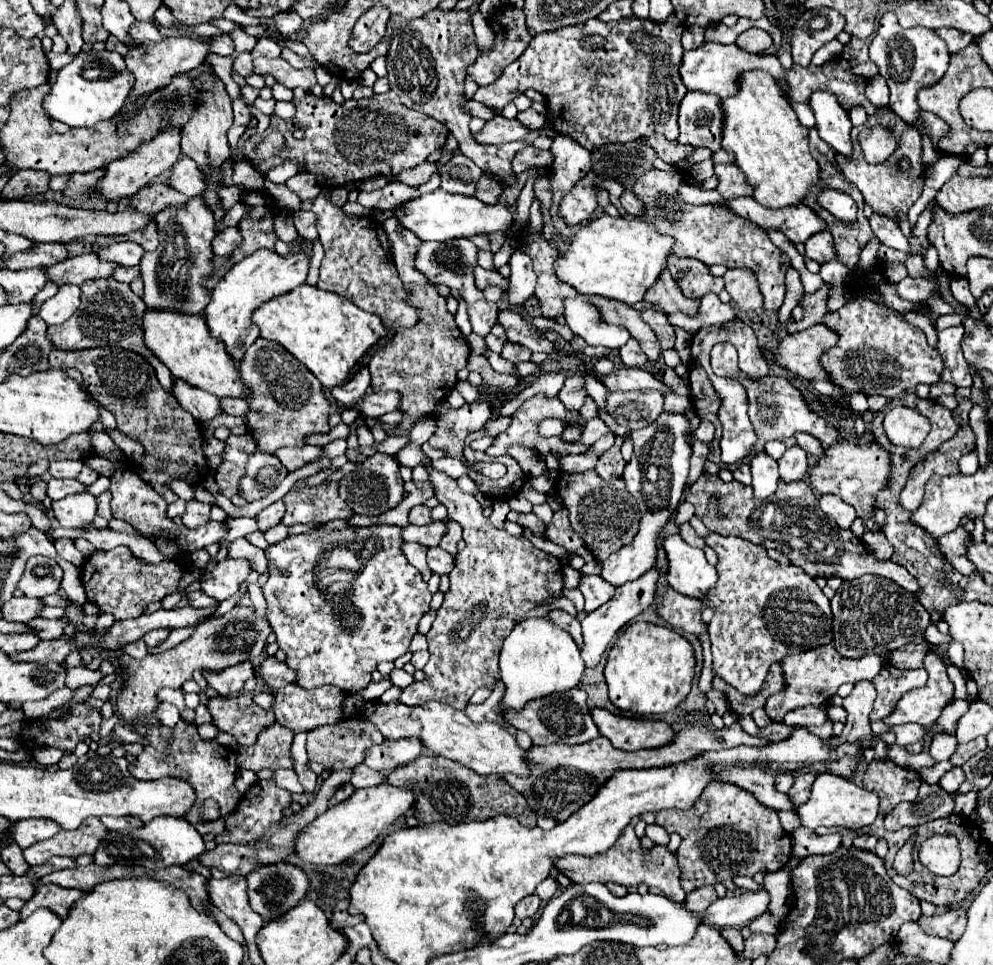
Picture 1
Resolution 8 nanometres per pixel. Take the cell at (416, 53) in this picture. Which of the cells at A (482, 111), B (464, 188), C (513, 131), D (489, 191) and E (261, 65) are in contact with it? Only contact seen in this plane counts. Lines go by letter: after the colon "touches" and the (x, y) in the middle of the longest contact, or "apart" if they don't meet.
A: touches (468, 110)
B: touches (473, 162)
C: touches (500, 143)
D: touches (494, 178)
E: apart

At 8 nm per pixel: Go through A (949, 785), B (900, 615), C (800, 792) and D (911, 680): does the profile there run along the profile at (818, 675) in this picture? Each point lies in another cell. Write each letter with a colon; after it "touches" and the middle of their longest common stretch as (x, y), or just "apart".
A: apart
B: touches (854, 658)
C: apart
D: touches (880, 672)

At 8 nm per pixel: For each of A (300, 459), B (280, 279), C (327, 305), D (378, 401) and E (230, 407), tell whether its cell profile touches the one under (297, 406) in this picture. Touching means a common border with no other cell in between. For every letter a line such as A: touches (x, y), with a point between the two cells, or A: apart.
A: touches (288, 445)
B: touches (248, 348)
C: touches (297, 360)
D: apart
E: touches (249, 407)

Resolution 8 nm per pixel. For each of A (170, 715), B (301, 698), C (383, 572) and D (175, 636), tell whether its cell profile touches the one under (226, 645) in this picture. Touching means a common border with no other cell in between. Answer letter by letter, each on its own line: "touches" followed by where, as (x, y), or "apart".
A: touches (157, 709)
B: apart
C: touches (268, 623)
D: touches (177, 643)

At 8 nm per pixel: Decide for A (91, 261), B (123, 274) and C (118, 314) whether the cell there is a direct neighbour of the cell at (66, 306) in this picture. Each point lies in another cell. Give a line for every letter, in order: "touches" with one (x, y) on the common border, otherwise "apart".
A: touches (72, 283)
B: apart
C: touches (62, 322)

